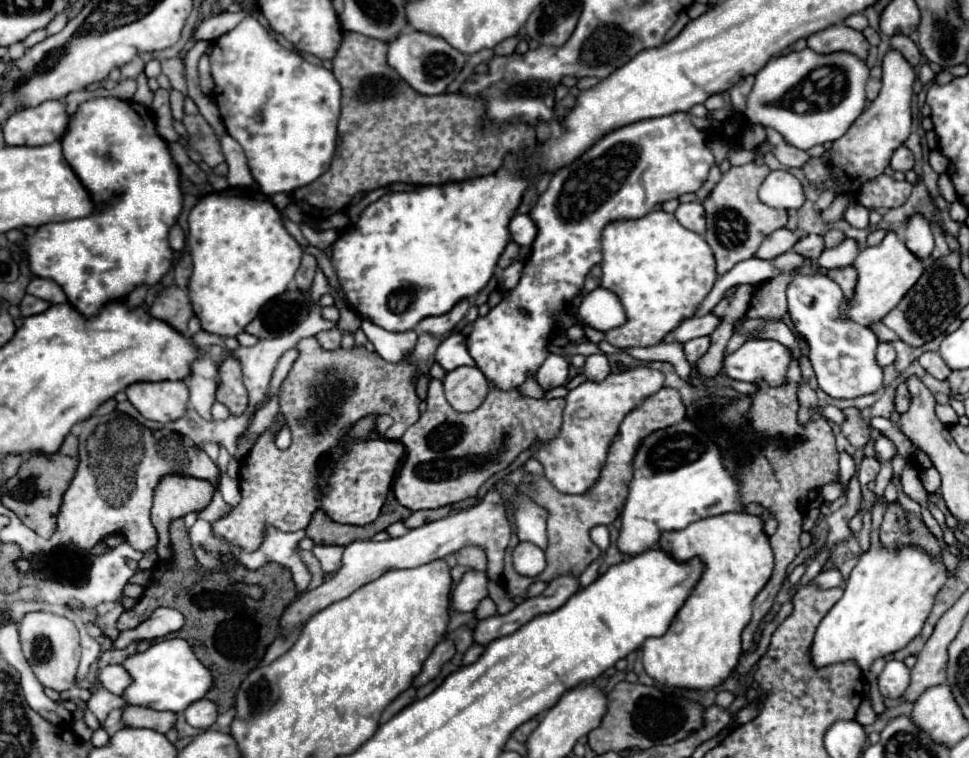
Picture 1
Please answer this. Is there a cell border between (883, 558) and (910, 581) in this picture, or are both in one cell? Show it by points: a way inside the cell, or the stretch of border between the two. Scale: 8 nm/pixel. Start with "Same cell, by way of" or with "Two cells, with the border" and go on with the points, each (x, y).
Same cell, by way of (888, 580)

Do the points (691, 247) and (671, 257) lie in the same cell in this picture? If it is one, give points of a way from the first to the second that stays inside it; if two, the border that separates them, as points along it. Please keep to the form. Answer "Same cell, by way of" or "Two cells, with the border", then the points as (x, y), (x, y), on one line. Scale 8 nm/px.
Same cell, by way of (681, 251)

